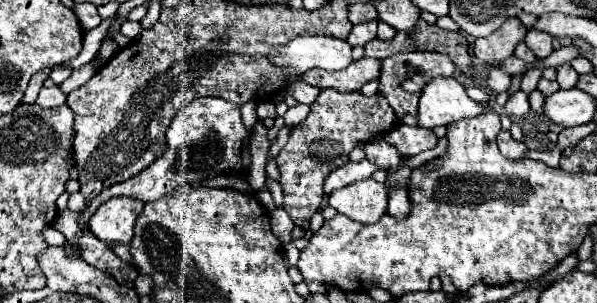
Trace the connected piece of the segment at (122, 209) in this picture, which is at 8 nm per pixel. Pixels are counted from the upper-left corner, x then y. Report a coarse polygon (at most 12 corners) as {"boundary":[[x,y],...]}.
{"boundary":[[127,196],[105,202],[89,220],[105,244],[129,244],[143,212]]}

